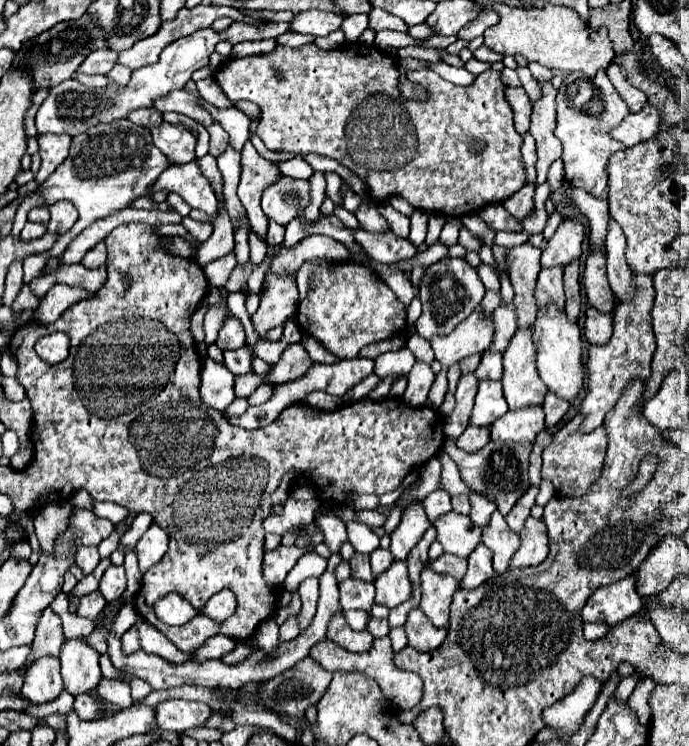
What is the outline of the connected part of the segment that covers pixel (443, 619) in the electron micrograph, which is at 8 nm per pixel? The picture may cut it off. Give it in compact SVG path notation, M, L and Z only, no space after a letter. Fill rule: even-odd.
M429 567L421 573L421 605L419 609L431 619L435 627L445 627L449 623L449 605L453 593L459 589L459 581L451 575L433 573Z

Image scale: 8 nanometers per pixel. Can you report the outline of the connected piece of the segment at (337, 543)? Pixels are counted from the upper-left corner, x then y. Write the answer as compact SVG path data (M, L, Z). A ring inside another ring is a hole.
M329 513L329 515L319 515L315 519L319 531L323 533L323 543L333 551L333 553L339 553L341 545L347 541L347 527L345 523L335 515L335 513Z

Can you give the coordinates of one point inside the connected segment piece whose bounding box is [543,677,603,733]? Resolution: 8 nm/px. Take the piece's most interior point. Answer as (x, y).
(567, 714)

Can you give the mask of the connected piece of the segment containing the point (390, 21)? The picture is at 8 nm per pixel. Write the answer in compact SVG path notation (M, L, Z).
M371 9L369 11L369 29L375 31L375 33L385 31L385 29L407 31L407 25L399 17L395 17L395 15L391 15L391 13L383 11L383 9Z

